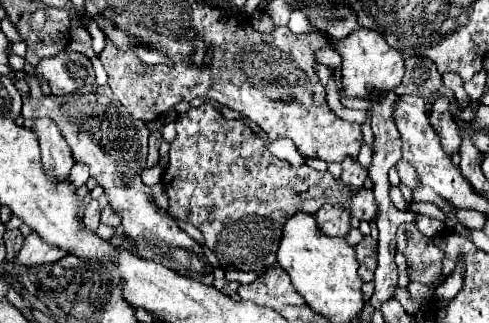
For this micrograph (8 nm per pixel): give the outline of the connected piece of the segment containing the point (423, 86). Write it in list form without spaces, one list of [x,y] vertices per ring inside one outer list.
[[[409,57],[405,61],[405,77],[403,83],[397,87],[397,95],[421,95],[429,97],[439,93],[443,87],[441,73],[431,59],[425,57]]]

